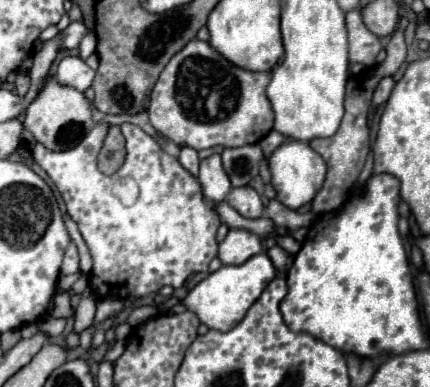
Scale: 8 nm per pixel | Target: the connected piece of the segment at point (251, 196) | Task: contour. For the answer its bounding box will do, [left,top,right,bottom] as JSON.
[226,186,264,218]

